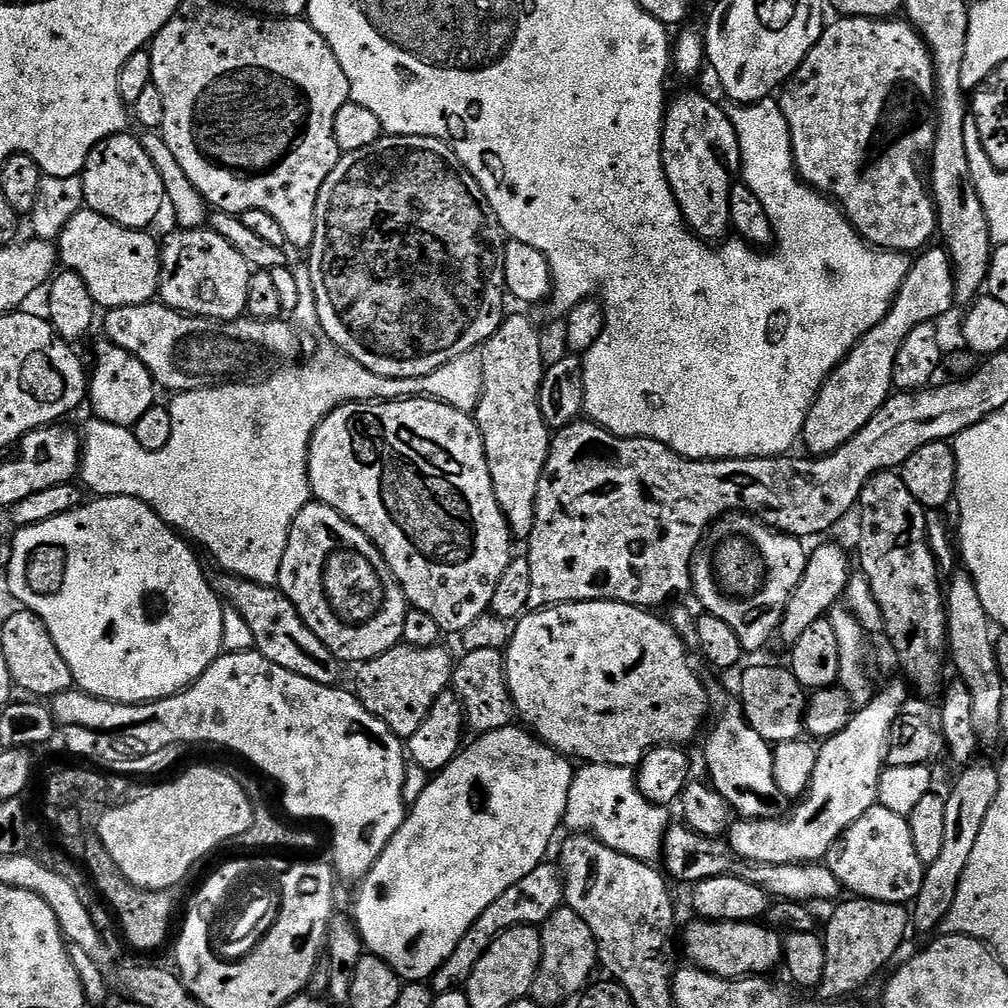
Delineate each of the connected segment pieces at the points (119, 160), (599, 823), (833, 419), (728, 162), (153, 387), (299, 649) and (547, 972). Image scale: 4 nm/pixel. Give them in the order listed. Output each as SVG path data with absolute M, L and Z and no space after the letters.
M117 134L108 136L90 154L86 162L82 179L84 182L84 203L89 209L102 214L106 219L121 224L124 228L147 229L160 216L160 211L165 211L166 197L162 178L156 169L156 163L150 158L150 154L144 148L143 143L129 134Z
M589 764L575 769L568 801L566 802L566 814L564 824L573 833L586 832L597 836L602 843L610 846L612 850L618 850L632 858L638 858L645 862L656 862L661 859L664 851L664 835L670 823L669 809L662 804L655 804L646 799L642 790L638 788L636 773L631 767L623 768L617 764Z
M925 247L911 261L906 278L902 282L898 294L892 299L892 308L848 351L848 355L841 359L840 365L824 380L824 385L821 386L820 393L816 395L812 409L808 411L802 433L802 444L812 451L809 453L813 457L827 456L830 452L838 451L842 445L850 442L850 438L854 438L854 434L858 434L858 430L862 430L862 426L866 426L866 422L870 422L870 418L874 418L874 414L878 414L878 410L888 401L889 396L893 395L894 362L898 358L898 350L902 350L902 342L906 342L910 330L914 330L914 326L939 321L939 316L946 315L951 308L954 308L956 287L952 277L952 259L943 247L932 247Z
M684 92L671 97L664 114L664 173L684 216L684 223L705 242L720 242L730 232L730 190L740 163L740 143L733 117L708 96Z
M107 338L100 340L96 346L94 370L89 379L88 402L92 404L92 414L111 425L135 427L139 418L155 407L158 385L140 359Z
M220 574L220 577L215 577L214 587L229 605L232 603L236 607L246 626L250 626L250 634L254 634L255 651L261 652L263 656L270 658L270 662L294 674L302 674L302 678L333 686L341 683L342 661L330 651L326 642L322 642L322 638L318 638L318 634L314 634L314 630L310 630L310 626L306 626L290 598L286 598L279 587L259 584L231 574Z
M561 906L548 915L540 928L542 954L538 974L532 983L531 999L537 1005L564 1004L568 999L579 997L593 979L592 971L597 971L598 957L594 934L590 934L590 926L574 914L574 910Z

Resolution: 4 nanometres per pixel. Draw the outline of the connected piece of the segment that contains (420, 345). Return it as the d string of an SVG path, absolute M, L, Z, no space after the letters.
M389 136L380 137L378 142L366 146L366 150L354 150L341 155L334 166L330 178L320 191L316 203L316 229L314 242L307 253L306 263L310 270L310 278L314 286L314 298L318 310L319 331L329 336L331 343L345 356L353 356L366 370L387 380L417 380L420 376L428 376L438 370L455 356L467 356L479 349L498 330L500 321L506 315L504 300L504 246L506 233L500 225L498 214L494 214L494 206L486 198L482 186L462 166L458 154L454 154L447 140L439 140L433 136Z

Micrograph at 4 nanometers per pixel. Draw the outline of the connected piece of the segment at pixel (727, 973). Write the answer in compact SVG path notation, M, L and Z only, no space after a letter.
M694 920L686 930L684 942L693 965L728 979L739 979L741 974L768 972L783 959L781 935L765 925L751 921Z

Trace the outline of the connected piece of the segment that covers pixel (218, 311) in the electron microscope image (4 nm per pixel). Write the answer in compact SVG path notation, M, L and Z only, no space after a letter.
M180 228L169 234L160 244L159 299L169 308L186 312L189 316L205 316L211 320L238 320L246 313L246 290L250 290L253 267L218 233L204 228Z

